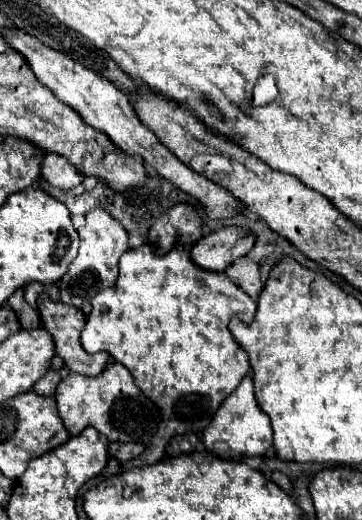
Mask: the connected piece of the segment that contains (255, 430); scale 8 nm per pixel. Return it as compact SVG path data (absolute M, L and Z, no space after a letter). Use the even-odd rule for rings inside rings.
M244 377L240 387L228 395L228 399L216 411L216 421L212 427L204 429L204 443L210 453L224 457L224 459L244 459L244 457L258 457L264 455L272 447L272 427L270 417L258 407L254 399L254 385L250 377Z

